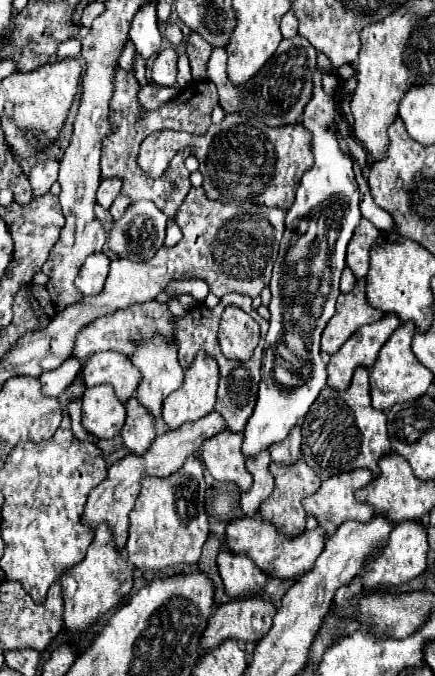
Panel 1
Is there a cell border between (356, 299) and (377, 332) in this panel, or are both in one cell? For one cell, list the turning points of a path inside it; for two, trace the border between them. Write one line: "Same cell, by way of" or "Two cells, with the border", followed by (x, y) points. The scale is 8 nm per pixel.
Two cells, with the border (331, 356), (337, 353), (340, 347), (343, 347), (344, 343), (360, 327), (377, 323), (385, 314)

